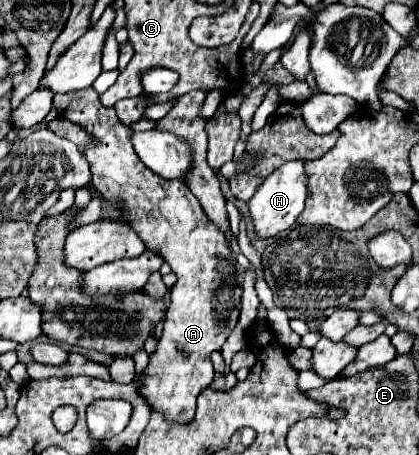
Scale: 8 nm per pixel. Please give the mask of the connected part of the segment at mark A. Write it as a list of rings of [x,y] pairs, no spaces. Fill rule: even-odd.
[[[93,88],[87,90],[75,90],[67,94],[55,94],[53,106],[57,108],[59,116],[69,118],[73,124],[81,126],[89,136],[91,144],[85,148],[85,158],[91,164],[95,190],[103,194],[105,202],[111,206],[117,206],[121,216],[133,224],[135,232],[143,238],[147,248],[157,250],[165,262],[171,264],[173,272],[177,274],[177,284],[171,288],[171,304],[165,314],[163,322],[163,336],[157,344],[155,354],[149,358],[149,366],[145,368],[143,380],[143,396],[147,396],[147,402],[151,408],[165,412],[165,416],[173,422],[187,424],[195,416],[195,400],[199,392],[211,384],[215,370],[211,364],[211,354],[215,350],[221,350],[225,340],[229,338],[231,330],[239,322],[239,304],[243,288],[239,284],[239,276],[235,270],[235,260],[231,258],[233,252],[227,244],[227,238],[215,224],[205,216],[201,204],[193,196],[193,192],[187,188],[183,180],[163,180],[161,176],[155,176],[141,160],[135,156],[131,148],[131,128],[127,128],[115,114],[115,108],[105,108],[99,100],[99,94]]]

